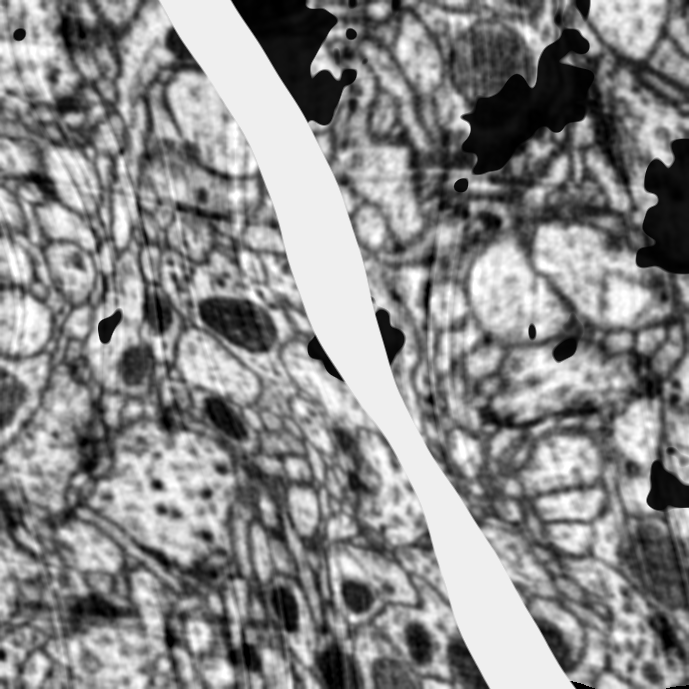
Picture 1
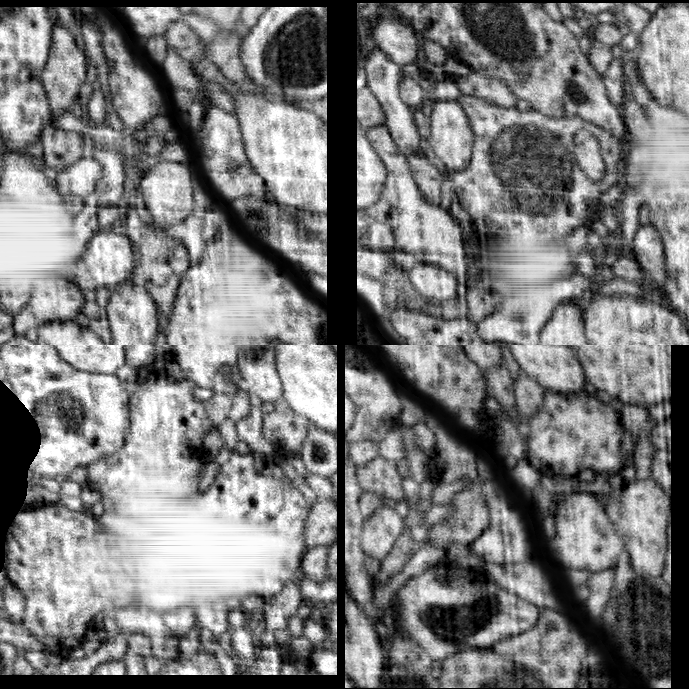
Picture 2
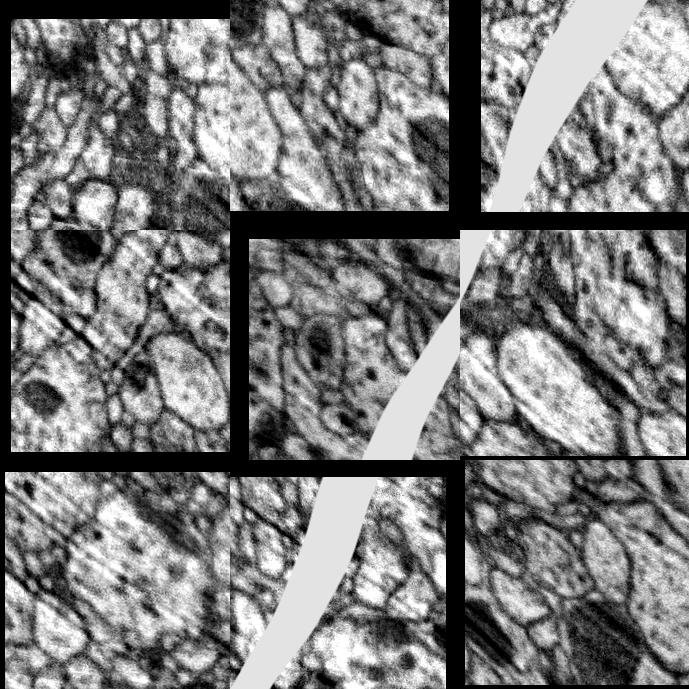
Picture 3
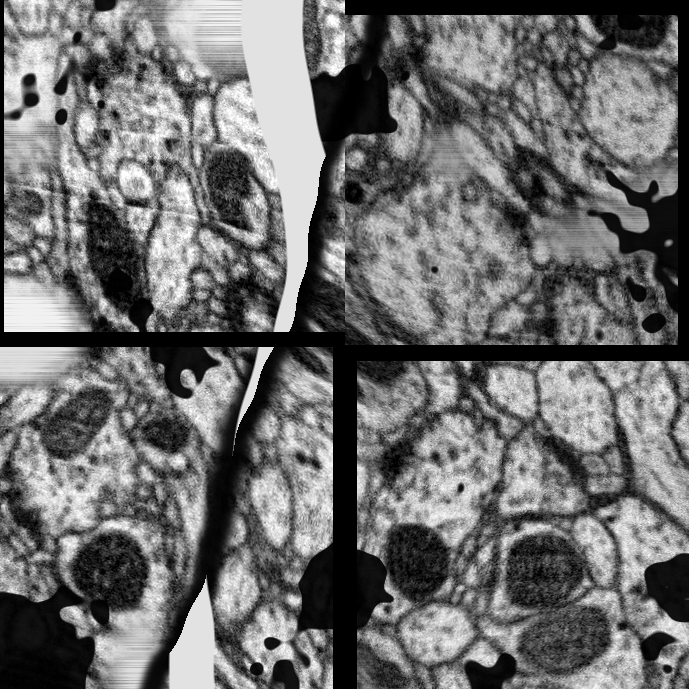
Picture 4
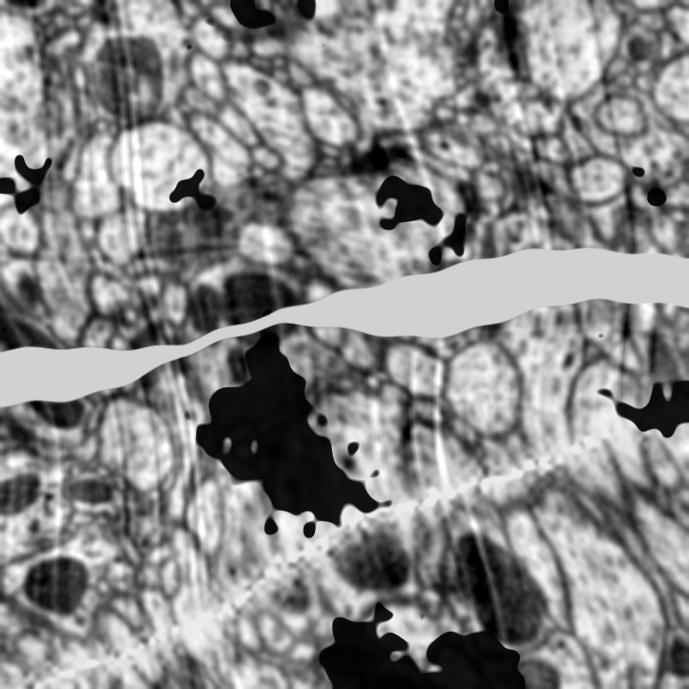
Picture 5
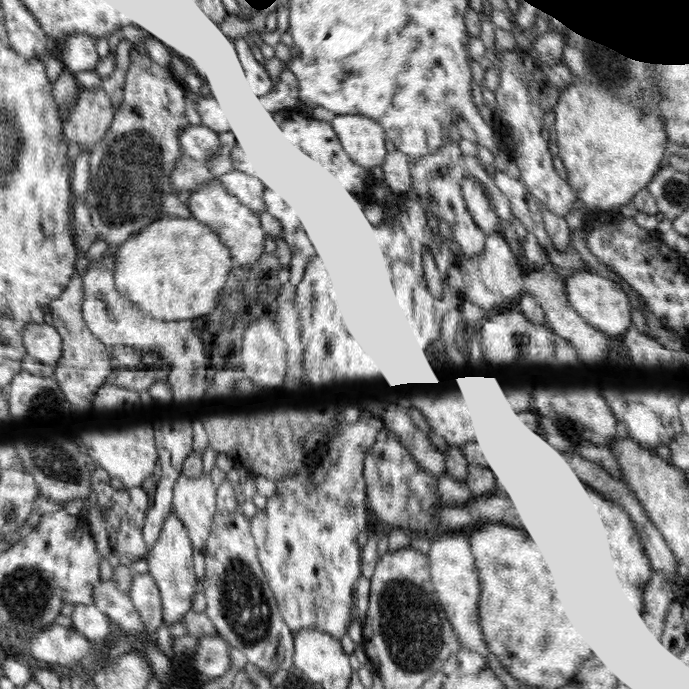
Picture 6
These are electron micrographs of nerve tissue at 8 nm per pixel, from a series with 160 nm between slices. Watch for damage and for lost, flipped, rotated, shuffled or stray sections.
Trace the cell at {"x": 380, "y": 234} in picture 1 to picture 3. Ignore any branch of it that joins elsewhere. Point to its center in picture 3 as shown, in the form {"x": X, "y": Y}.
{"x": 355, "y": 282}

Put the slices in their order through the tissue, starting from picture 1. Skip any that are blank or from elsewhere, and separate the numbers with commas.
1, 2, 3, 4, 5, 6

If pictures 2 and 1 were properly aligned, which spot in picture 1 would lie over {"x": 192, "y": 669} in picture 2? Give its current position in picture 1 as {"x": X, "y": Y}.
{"x": 125, "y": 643}

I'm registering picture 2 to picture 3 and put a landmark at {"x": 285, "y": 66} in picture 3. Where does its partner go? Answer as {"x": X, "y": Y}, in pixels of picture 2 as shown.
{"x": 383, "y": 106}

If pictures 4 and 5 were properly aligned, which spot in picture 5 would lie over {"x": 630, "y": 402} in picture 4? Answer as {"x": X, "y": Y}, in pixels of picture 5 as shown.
{"x": 537, "y": 382}

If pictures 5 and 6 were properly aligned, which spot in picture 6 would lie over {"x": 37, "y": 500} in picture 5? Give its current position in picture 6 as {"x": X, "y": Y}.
{"x": 14, "y": 473}

